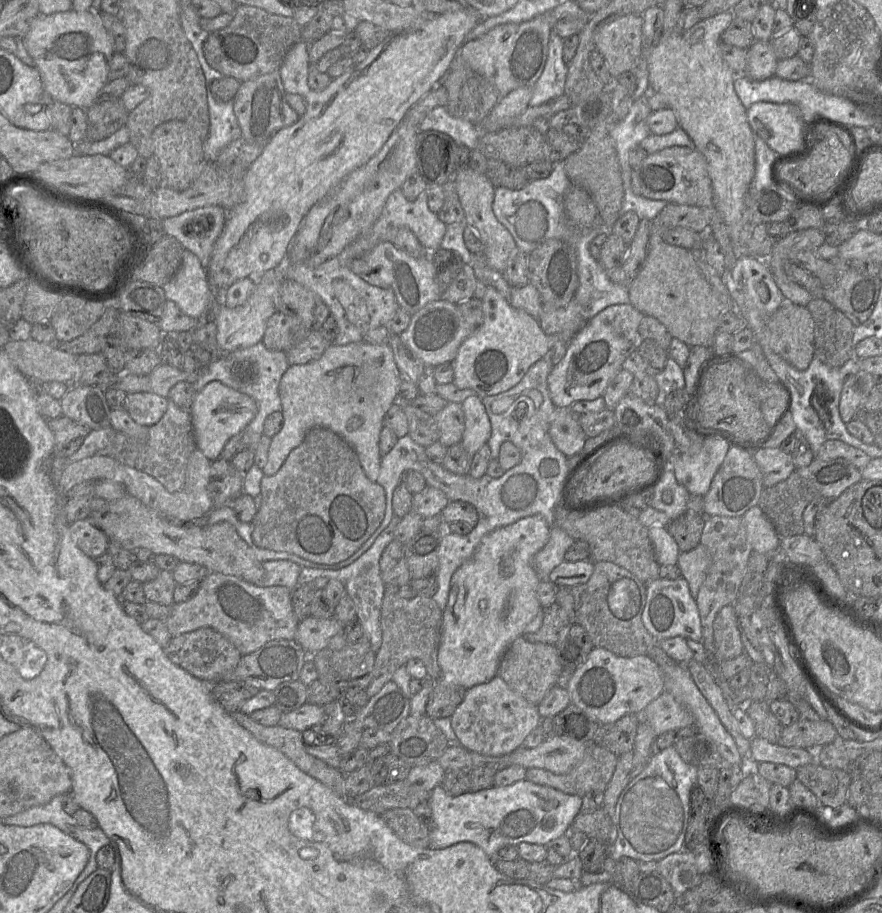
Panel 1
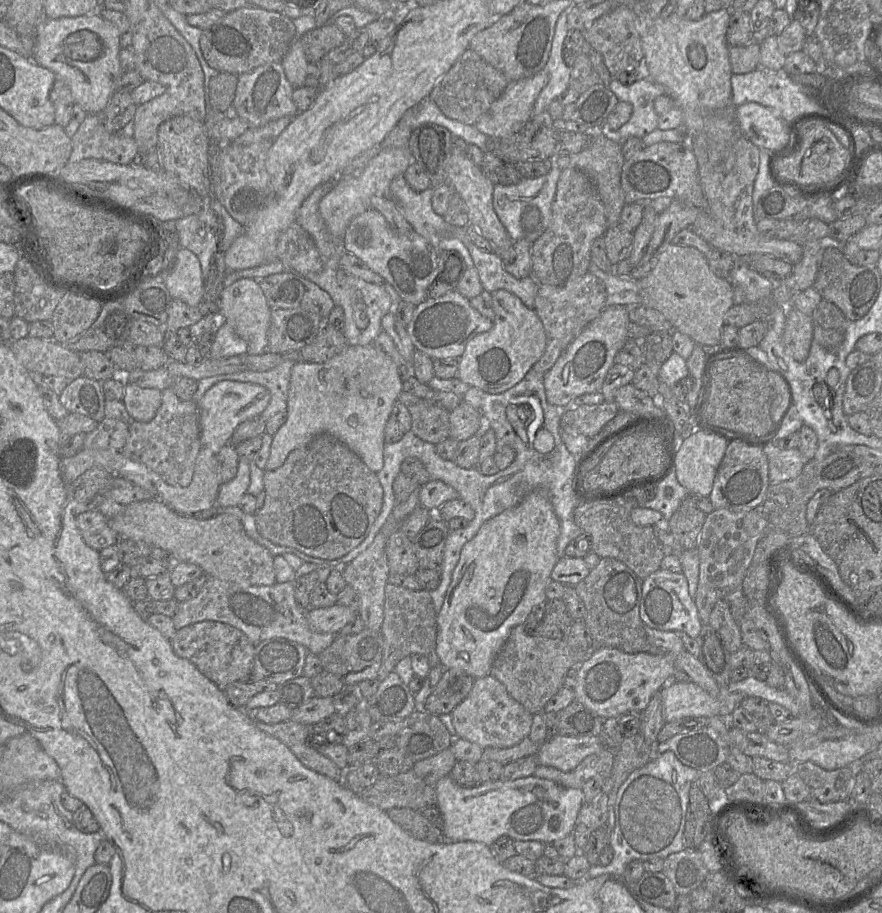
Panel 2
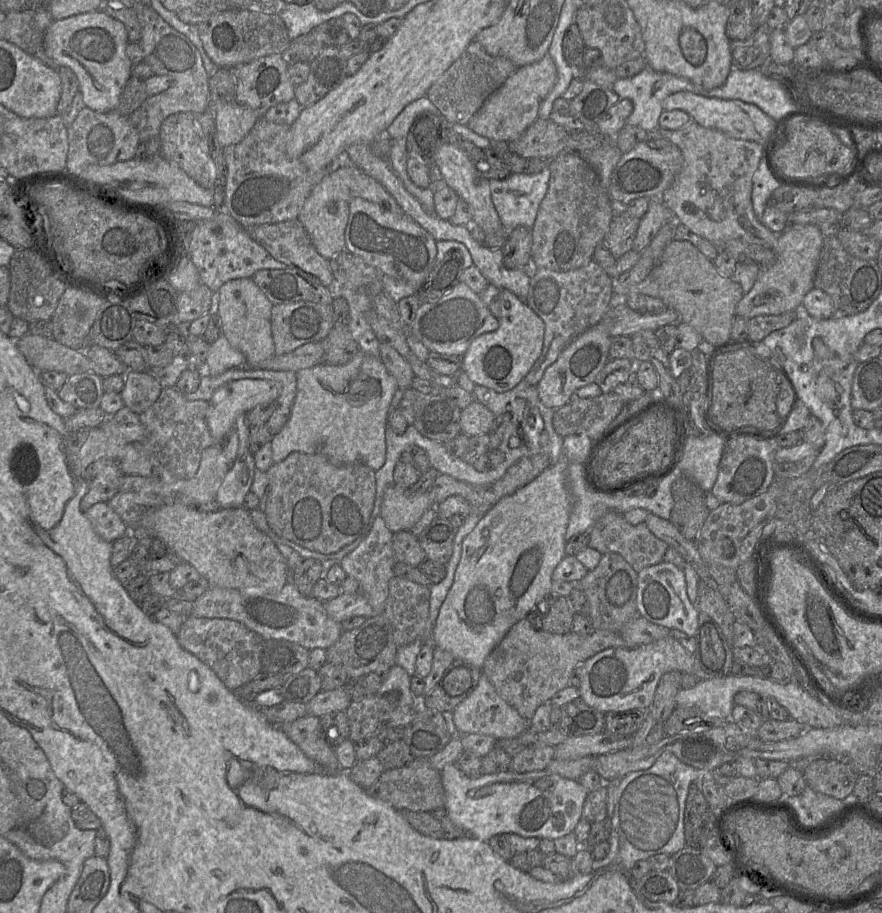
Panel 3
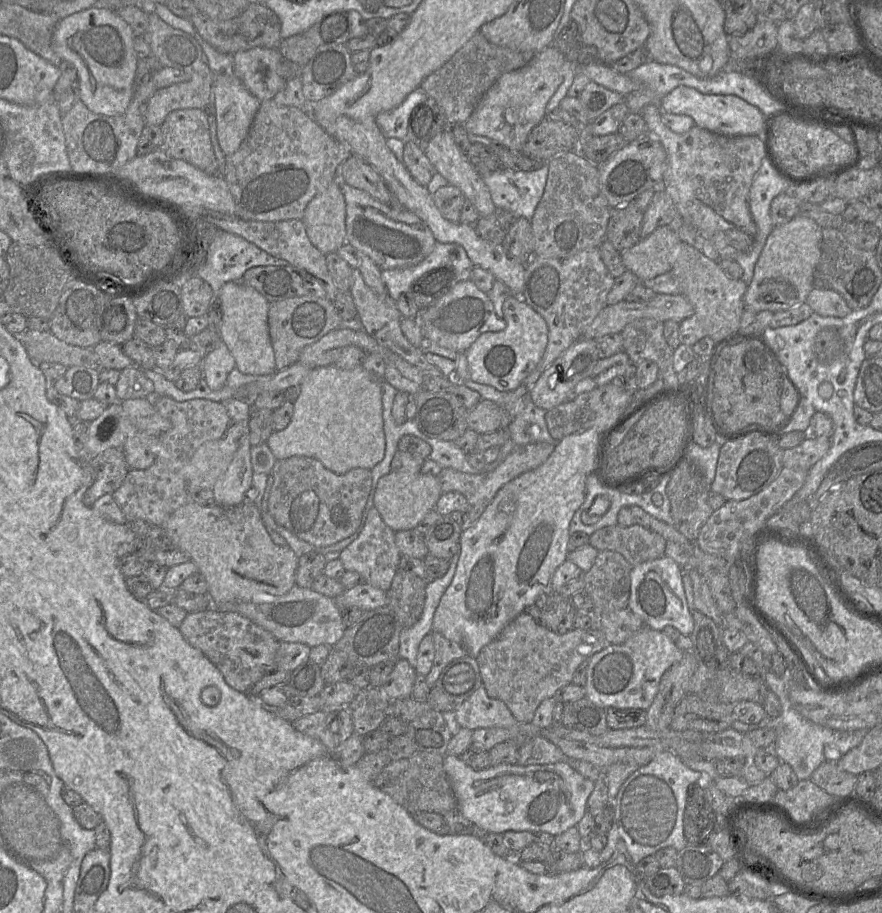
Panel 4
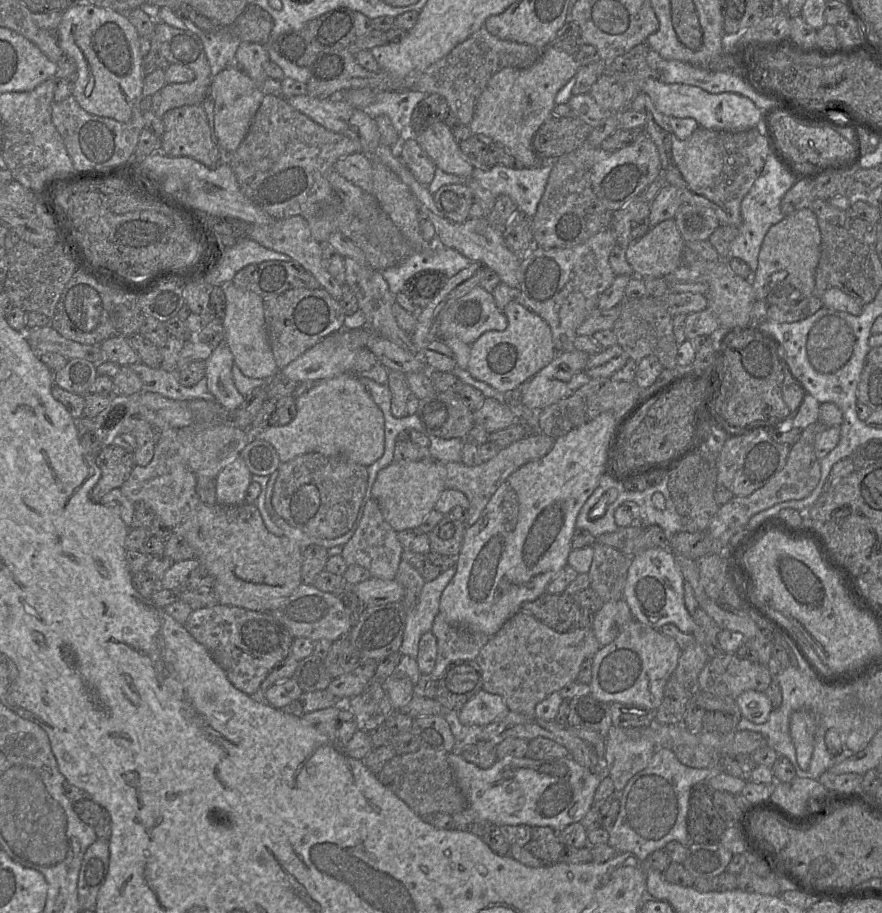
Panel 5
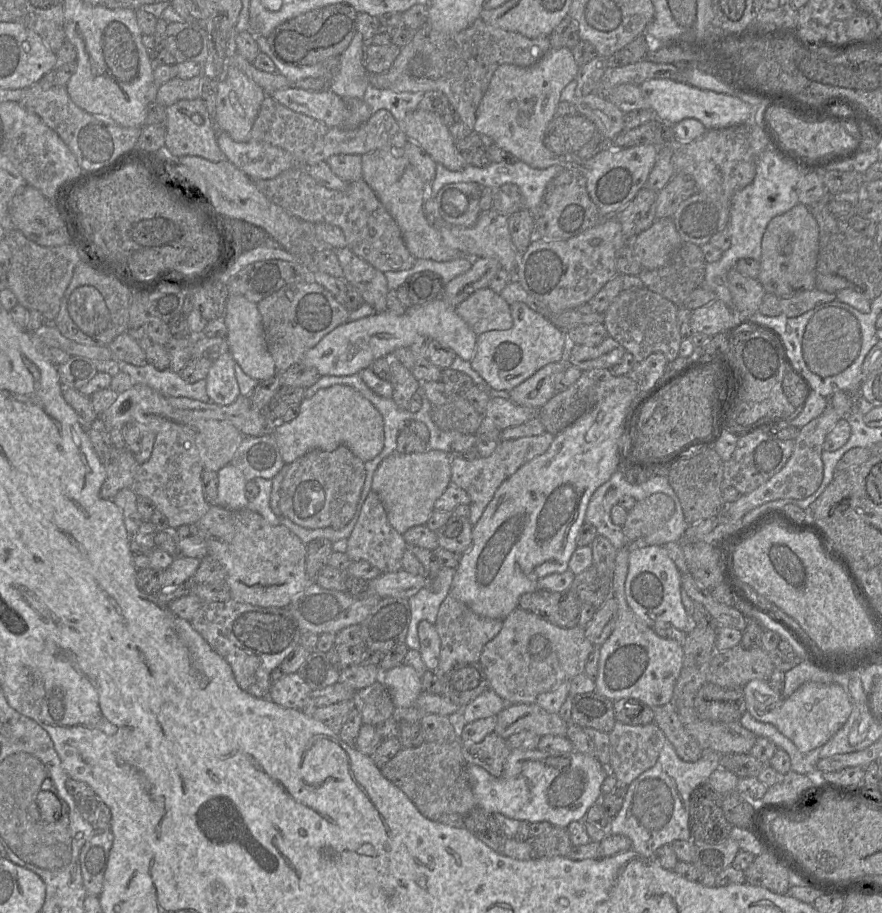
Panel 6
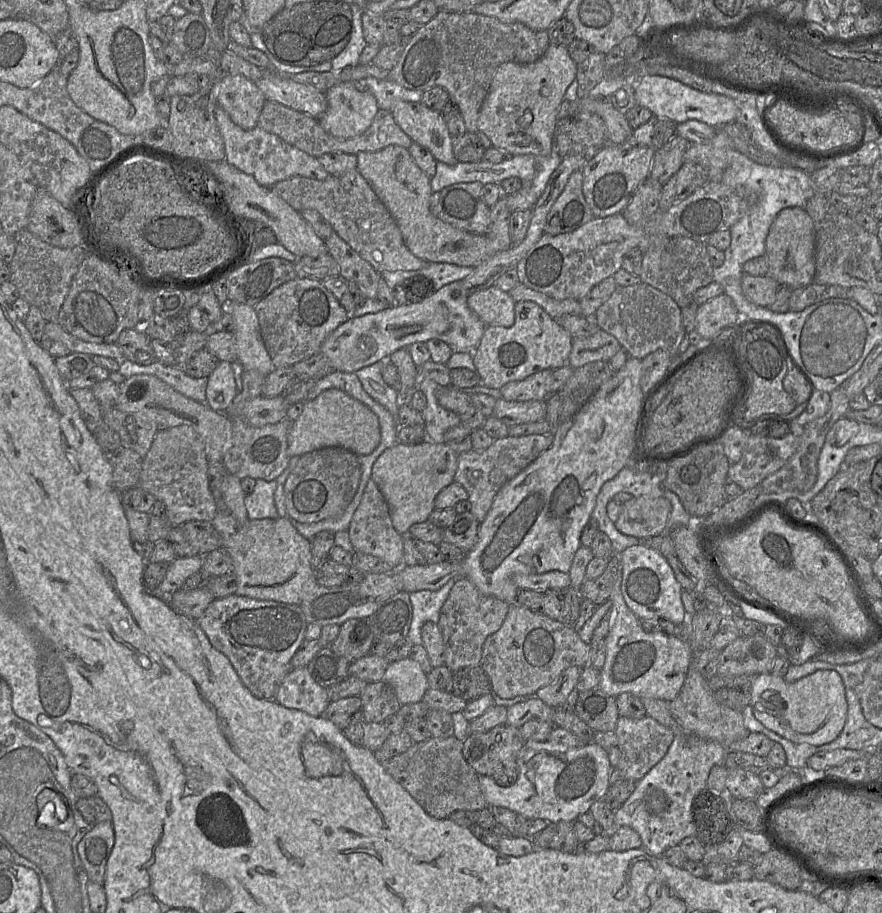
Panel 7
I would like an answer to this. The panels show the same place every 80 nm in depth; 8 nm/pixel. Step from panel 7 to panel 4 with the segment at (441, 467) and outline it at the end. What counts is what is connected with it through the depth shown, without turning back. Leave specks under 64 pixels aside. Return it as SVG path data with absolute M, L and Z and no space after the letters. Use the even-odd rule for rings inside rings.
M391 471L377 483L374 506L385 524L394 532L413 530L429 511L435 509L441 494L440 482L434 475Z

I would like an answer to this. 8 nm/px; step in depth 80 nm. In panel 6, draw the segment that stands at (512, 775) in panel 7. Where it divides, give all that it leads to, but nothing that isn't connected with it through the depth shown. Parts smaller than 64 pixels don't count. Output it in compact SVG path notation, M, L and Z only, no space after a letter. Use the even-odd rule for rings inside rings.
M495 732L488 734L480 742L462 745L462 755L466 764L480 766L495 777L502 775L510 753L511 749L506 739Z

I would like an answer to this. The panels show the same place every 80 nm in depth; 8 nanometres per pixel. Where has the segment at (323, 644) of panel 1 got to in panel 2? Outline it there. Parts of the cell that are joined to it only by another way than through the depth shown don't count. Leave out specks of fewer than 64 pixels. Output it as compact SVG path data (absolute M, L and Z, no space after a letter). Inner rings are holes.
M334 604L326 608L311 609L308 611L308 621L311 627L323 633L339 635L341 629L358 617L358 613L346 606Z

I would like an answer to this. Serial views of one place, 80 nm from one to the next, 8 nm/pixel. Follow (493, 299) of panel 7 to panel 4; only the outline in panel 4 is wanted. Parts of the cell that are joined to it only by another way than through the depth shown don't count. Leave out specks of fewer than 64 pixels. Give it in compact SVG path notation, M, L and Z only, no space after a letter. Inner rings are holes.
M469 279L458 281L444 296L420 310L418 322L427 344L435 344L455 352L466 352L482 333L499 332L506 327L505 320L496 315L494 305L487 294Z

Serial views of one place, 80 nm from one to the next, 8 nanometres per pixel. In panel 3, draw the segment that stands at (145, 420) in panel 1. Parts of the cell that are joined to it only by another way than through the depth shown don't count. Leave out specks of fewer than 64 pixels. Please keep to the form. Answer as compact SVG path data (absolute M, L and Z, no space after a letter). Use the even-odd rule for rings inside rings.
M127 371L120 393L124 405L140 415L159 397L162 387L147 371Z

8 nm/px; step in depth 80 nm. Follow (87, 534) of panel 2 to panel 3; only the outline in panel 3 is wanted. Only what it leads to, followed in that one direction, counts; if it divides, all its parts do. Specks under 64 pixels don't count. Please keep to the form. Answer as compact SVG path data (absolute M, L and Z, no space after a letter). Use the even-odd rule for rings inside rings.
M107 502L94 504L84 514L94 531L107 542L113 543L129 531L128 525Z

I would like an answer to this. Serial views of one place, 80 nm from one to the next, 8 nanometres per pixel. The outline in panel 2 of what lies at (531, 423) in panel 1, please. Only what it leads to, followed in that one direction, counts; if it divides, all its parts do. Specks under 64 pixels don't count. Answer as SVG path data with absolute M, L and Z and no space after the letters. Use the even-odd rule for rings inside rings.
M532 367L519 383L503 393L490 394L482 391L481 413L487 419L487 424L495 432L496 451L499 451L503 446L508 445L512 447L516 453L514 461L507 468L499 470L493 475L484 475L478 471L477 467L469 469L461 468L451 460L442 459L436 453L435 444L421 440L411 430L409 430L399 441L384 444L383 468L377 473L378 480L383 488L382 509L372 525L367 537L356 548L352 549L343 557L334 560L311 557L300 552L299 550L296 550L295 548L276 545L272 542L269 544L269 547L265 546L265 548L272 554L282 555L284 553L292 553L307 563L327 566L345 564L344 562L347 562L353 558L357 553L359 555L361 552L363 552L373 542L377 533L386 523L396 505L393 482L401 472L402 462L406 458L413 457L422 462L429 474L430 480L440 480L454 488L458 492L459 498L466 502L475 513L473 520L471 520L465 528L450 531L447 537L444 548L443 562L440 569L440 584L435 590L430 592L433 605L437 613L443 606L445 594L451 583L453 571L459 561L463 546L477 534L484 522L507 509L519 505L531 492L535 490L545 491L551 501L554 512L560 523L560 534L556 544L557 556L558 558L565 556L564 552L568 544L580 534L584 533L574 521L574 510L580 505L580 502L572 490L571 482L575 461L577 458L567 450L562 441L560 426L561 410L560 408L551 405L547 401L543 382L544 374L545 373L534 370ZM531 395L535 395L539 398L544 414L542 427L548 430L554 438L554 449L547 453L540 453L536 451L534 449L534 443L531 443L531 445L525 443L515 433L506 416L506 409L509 404L512 404L513 406L520 406L522 404L528 405L524 397Z

